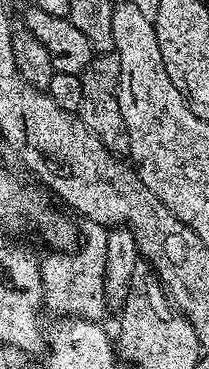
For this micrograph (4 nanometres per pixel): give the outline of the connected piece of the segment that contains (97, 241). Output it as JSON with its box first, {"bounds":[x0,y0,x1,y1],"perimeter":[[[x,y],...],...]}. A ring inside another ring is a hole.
{"bounds":[39,220,109,322],"perimeter":[[[83,220],[78,233],[79,240],[76,252],[50,251],[39,260],[41,269],[44,307],[49,314],[58,317],[80,318],[85,321],[101,322],[109,306],[104,295],[104,269],[106,269],[107,244],[109,228],[100,222]]]}

